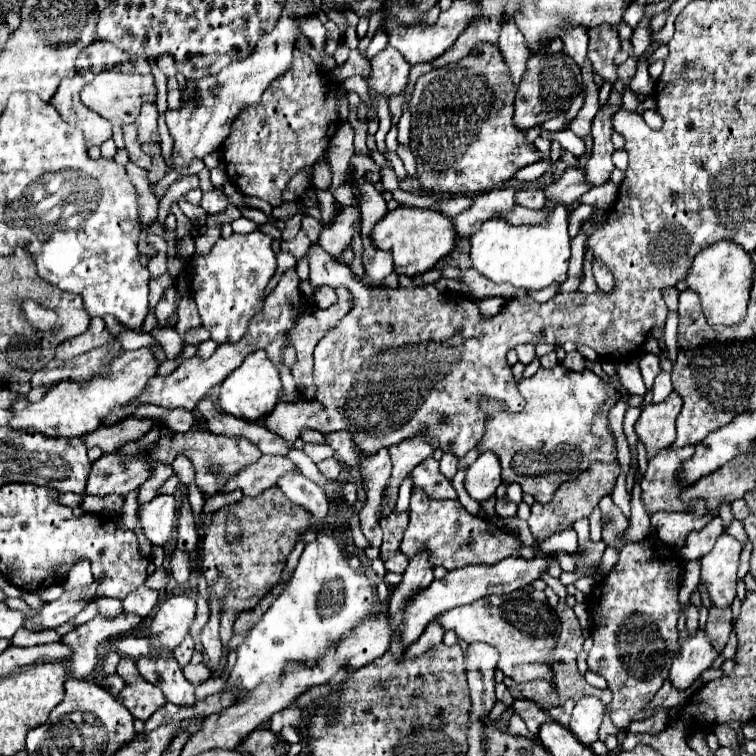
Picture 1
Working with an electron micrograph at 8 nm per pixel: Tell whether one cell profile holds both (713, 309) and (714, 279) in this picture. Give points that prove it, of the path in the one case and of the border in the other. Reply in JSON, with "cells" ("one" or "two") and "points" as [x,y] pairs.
{"cells":"one","points":[[715,294]]}

